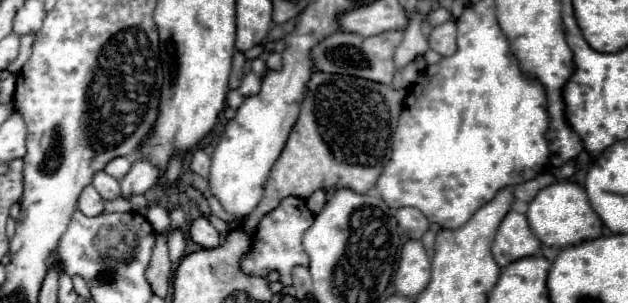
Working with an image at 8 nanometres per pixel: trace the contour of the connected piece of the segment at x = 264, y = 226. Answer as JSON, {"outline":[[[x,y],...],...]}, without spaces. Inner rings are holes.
{"outline":[[[284,198],[278,208],[274,208],[270,214],[266,214],[258,222],[258,230],[252,236],[250,252],[242,256],[242,272],[244,274],[258,274],[258,276],[268,276],[268,272],[276,270],[280,272],[280,282],[284,286],[290,286],[290,272],[294,266],[308,266],[308,254],[302,246],[302,236],[304,232],[312,226],[314,216],[306,208],[306,202],[302,198]]]}

